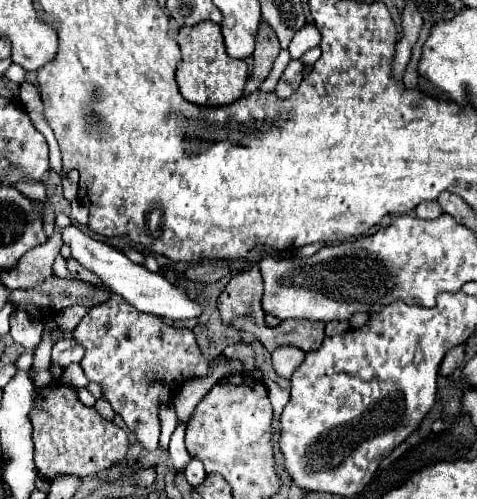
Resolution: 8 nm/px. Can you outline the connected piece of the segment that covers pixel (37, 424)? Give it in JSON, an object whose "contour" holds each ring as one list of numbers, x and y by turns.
{"contour":[[57,380,35,392,29,420,33,426,31,438,35,444,35,468,45,480,53,480,65,474,91,476,123,462,127,456,127,432,101,418,95,408,87,408,79,400,77,388,71,384]]}

